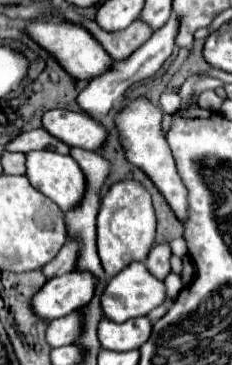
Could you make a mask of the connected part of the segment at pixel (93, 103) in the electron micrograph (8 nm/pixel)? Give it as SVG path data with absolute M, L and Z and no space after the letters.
M170 17L168 23L162 29L154 31L154 35L148 39L148 43L144 43L138 51L134 51L134 55L130 55L130 59L124 59L122 63L114 63L114 71L108 71L106 75L100 75L98 79L92 79L80 91L80 95L76 99L78 107L82 109L82 113L86 113L92 119L96 119L100 115L106 115L108 111L112 111L116 107L116 103L124 97L126 89L132 83L152 77L162 67L162 63L170 57L170 53L174 49L174 37L176 37L176 33L178 33L178 21L176 21L176 17Z

